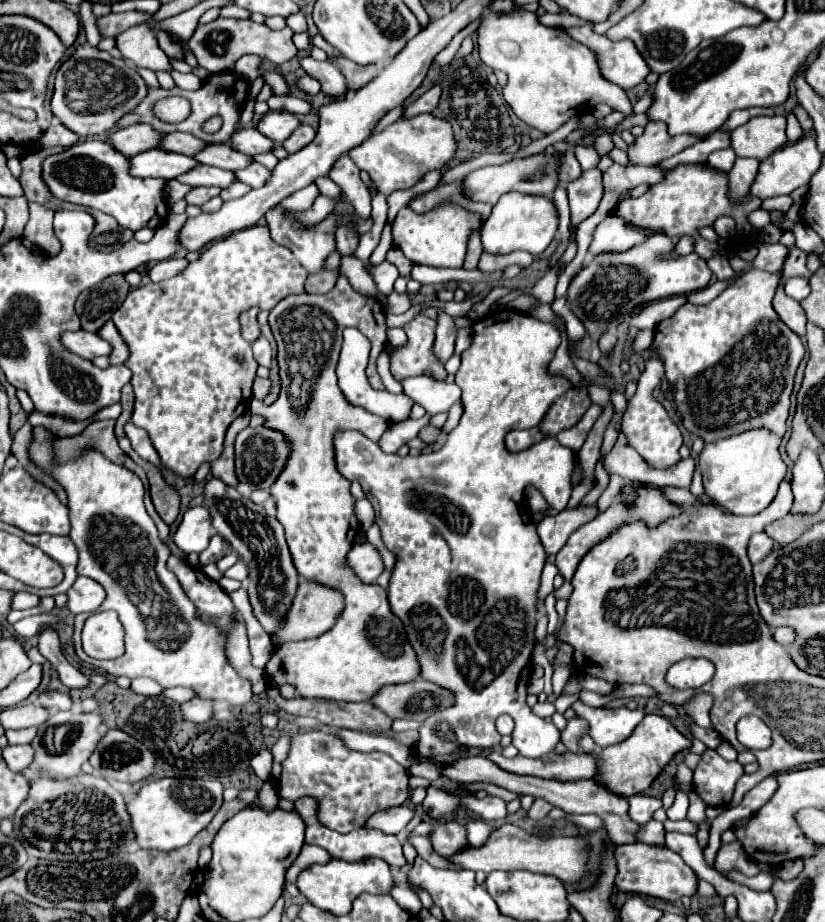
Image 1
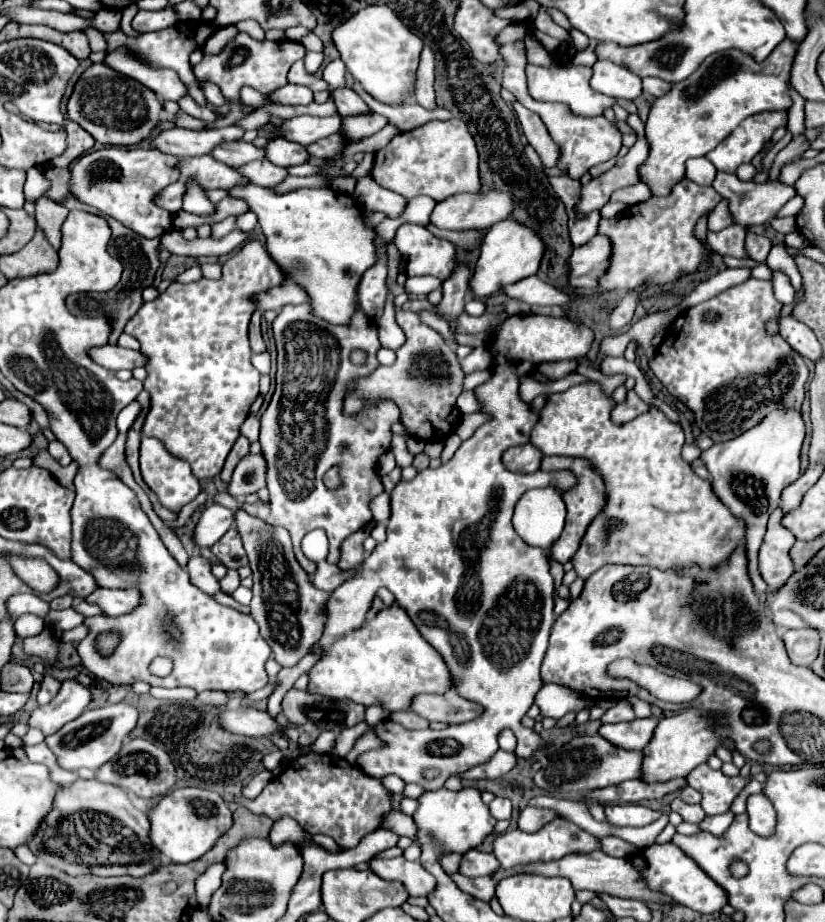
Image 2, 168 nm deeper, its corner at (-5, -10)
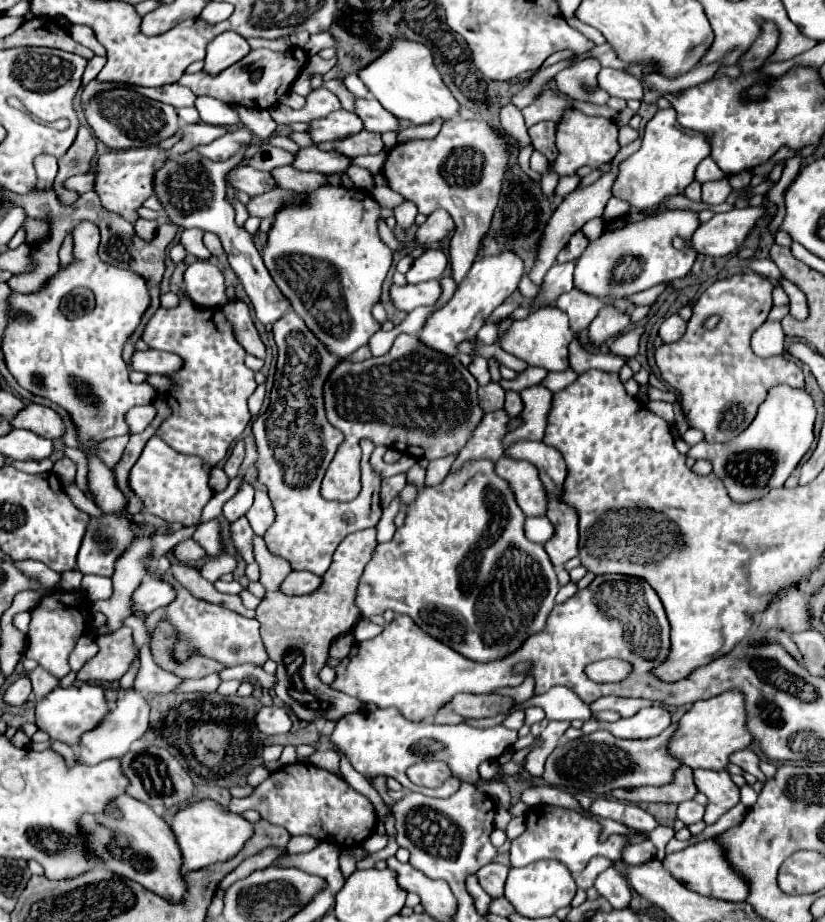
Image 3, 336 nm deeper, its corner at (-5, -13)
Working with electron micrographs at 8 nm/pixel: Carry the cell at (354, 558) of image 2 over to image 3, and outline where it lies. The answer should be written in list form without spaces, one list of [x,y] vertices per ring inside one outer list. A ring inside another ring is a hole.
[[[375,528],[361,530],[357,534],[349,534],[333,555],[331,568],[325,572],[321,586],[307,596],[287,596],[279,592],[279,584],[291,572],[289,562],[279,556],[273,556],[263,538],[255,536],[255,560],[261,568],[261,584],[267,588],[265,600],[257,606],[257,620],[261,624],[261,638],[267,650],[267,656],[277,662],[277,686],[275,694],[281,702],[289,704],[289,708],[297,714],[299,720],[313,722],[323,716],[327,720],[339,720],[345,714],[357,712],[361,702],[353,696],[341,694],[331,686],[319,680],[319,672],[329,658],[329,646],[341,634],[353,630],[353,626],[361,620],[361,612],[355,606],[357,582],[371,560],[377,546]]]

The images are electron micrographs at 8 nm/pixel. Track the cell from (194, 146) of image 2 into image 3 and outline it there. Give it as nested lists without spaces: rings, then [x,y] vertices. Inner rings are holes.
[[[239,128],[239,130],[227,132],[225,136],[213,140],[207,146],[197,146],[195,150],[211,160],[229,160],[239,148],[249,146],[249,144],[251,144],[251,130]]]

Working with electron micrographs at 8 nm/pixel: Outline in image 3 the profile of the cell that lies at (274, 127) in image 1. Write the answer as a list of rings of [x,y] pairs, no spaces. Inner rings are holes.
[[[337,110],[337,112],[331,112],[327,118],[313,120],[309,134],[315,140],[315,144],[319,144],[325,140],[341,140],[361,130],[363,130],[363,122],[361,118],[357,118],[357,114],[347,110]]]

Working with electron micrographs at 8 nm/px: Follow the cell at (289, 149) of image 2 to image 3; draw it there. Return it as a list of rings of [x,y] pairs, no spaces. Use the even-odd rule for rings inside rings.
[[[309,146],[309,148],[301,148],[297,152],[297,158],[293,162],[295,168],[299,170],[315,170],[321,174],[341,174],[351,166],[351,158],[345,154],[337,154],[333,152],[323,152],[317,146]]]

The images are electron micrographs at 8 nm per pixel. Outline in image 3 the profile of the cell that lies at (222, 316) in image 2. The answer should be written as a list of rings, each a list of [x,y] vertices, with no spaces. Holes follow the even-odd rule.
[[[181,298],[181,304],[177,308],[159,308],[155,312],[155,316],[151,318],[151,322],[145,328],[143,340],[155,350],[167,350],[185,360],[185,366],[181,370],[177,370],[175,374],[171,374],[175,388],[169,392],[171,394],[169,400],[177,402],[177,406],[173,406],[173,414],[161,424],[161,428],[157,430],[157,436],[163,438],[173,450],[177,450],[181,454],[201,456],[203,462],[209,466],[219,464],[227,456],[231,444],[247,428],[247,424],[251,420],[251,414],[247,410],[247,398],[257,388],[257,382],[253,378],[255,372],[245,366],[245,362],[243,362],[245,350],[241,350],[241,344],[235,340],[231,324],[225,320],[225,316],[219,308],[201,310],[189,298]]]

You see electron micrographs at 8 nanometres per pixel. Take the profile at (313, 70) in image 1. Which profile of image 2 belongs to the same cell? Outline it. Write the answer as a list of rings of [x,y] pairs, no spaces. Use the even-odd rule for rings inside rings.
[[[349,87],[343,89],[333,89],[331,91],[331,99],[335,101],[337,113],[347,117],[347,115],[359,115],[359,113],[367,113],[369,107],[363,103],[363,99]]]

